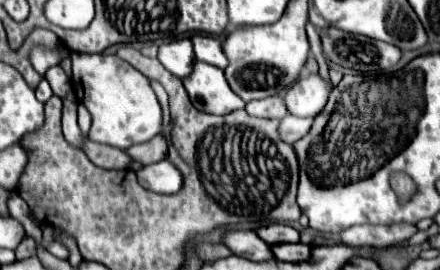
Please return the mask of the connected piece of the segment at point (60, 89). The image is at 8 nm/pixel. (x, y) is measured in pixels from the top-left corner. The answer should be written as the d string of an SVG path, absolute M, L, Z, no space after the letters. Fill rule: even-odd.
M56 65L56 67L48 69L46 79L48 79L48 83L50 83L50 87L52 87L54 95L58 95L60 99L64 99L64 97L70 93L70 89L72 89L70 79L68 79L68 75L62 71L62 67L60 67L60 65Z

